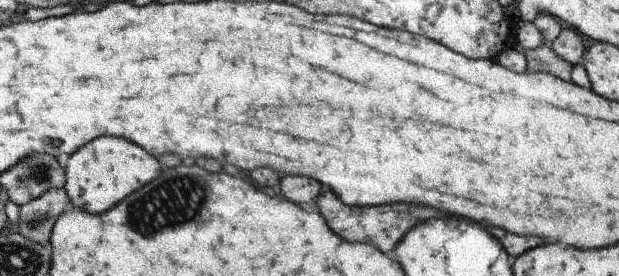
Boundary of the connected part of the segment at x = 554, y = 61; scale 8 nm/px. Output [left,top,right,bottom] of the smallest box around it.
[524,43,573,82]

